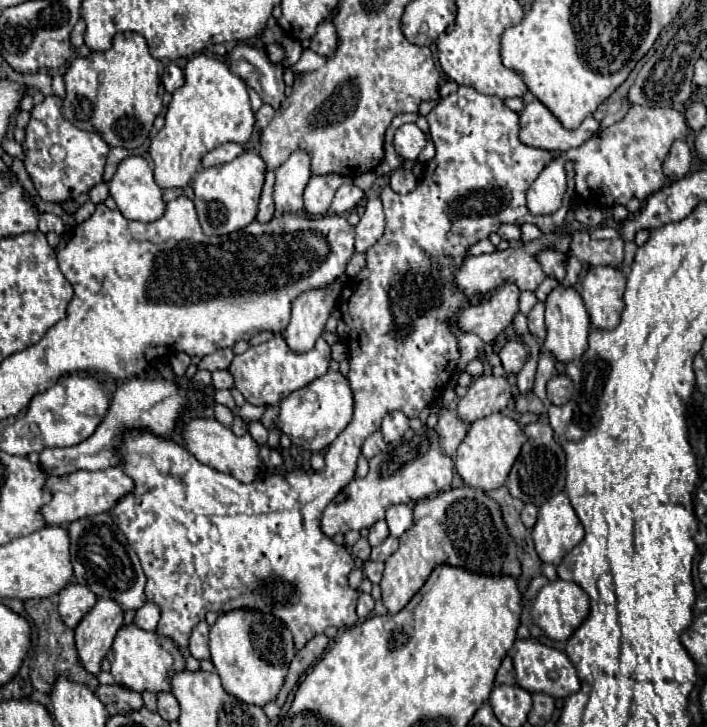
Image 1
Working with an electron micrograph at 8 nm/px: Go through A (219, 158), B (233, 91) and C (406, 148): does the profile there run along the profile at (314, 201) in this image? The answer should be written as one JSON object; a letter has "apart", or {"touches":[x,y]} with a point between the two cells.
{"A":"apart","B":"apart","C":"apart"}

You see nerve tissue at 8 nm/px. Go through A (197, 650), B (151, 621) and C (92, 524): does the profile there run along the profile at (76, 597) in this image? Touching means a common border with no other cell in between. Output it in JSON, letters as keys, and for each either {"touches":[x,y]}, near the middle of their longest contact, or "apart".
{"A":"apart","B":"apart","C":{"touches":[87,586]}}

